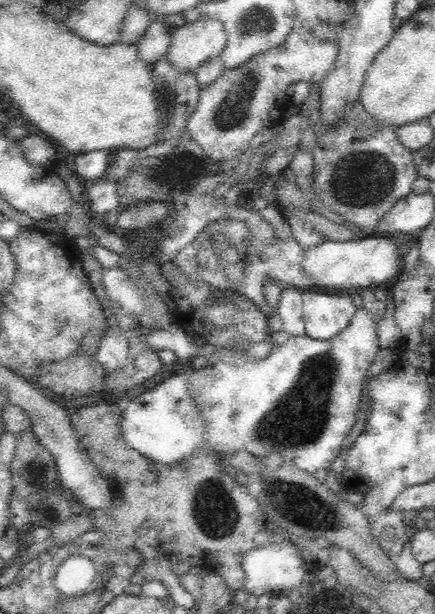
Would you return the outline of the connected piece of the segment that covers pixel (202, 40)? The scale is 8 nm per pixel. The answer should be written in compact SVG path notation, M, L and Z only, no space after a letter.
M200 16L172 34L165 60L180 72L192 73L206 60L222 54L226 43L223 26L217 20Z

